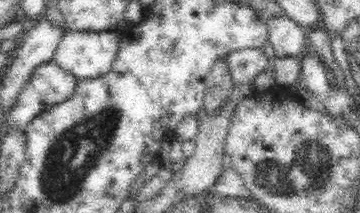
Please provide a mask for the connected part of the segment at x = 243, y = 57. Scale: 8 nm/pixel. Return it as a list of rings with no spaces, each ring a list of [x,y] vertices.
[[[263,49],[237,50],[224,59],[233,85],[240,87],[253,86],[254,80],[261,72],[266,71],[268,59]]]

